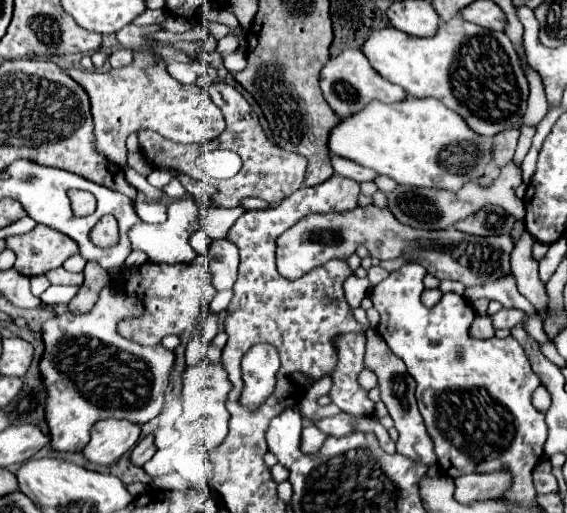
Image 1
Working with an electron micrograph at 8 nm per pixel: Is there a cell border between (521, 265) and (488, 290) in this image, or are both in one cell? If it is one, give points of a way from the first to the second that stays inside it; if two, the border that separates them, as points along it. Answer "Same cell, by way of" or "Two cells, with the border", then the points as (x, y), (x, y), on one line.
Two cells, with the border (511, 275), (514, 275), (514, 278), (516, 279), (519, 292), (521, 292), (533, 304), (533, 308), (537, 310), (537, 313)

